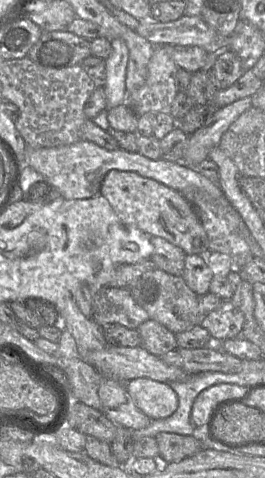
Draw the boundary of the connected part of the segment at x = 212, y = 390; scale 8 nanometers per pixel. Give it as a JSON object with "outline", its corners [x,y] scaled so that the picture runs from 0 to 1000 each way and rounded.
{"outline":[[[830,801],[766,816],[740,831],[721,856],[721,881],[736,893],[785,889],[808,858],[838,841],[921,826],[928,808]]]}

